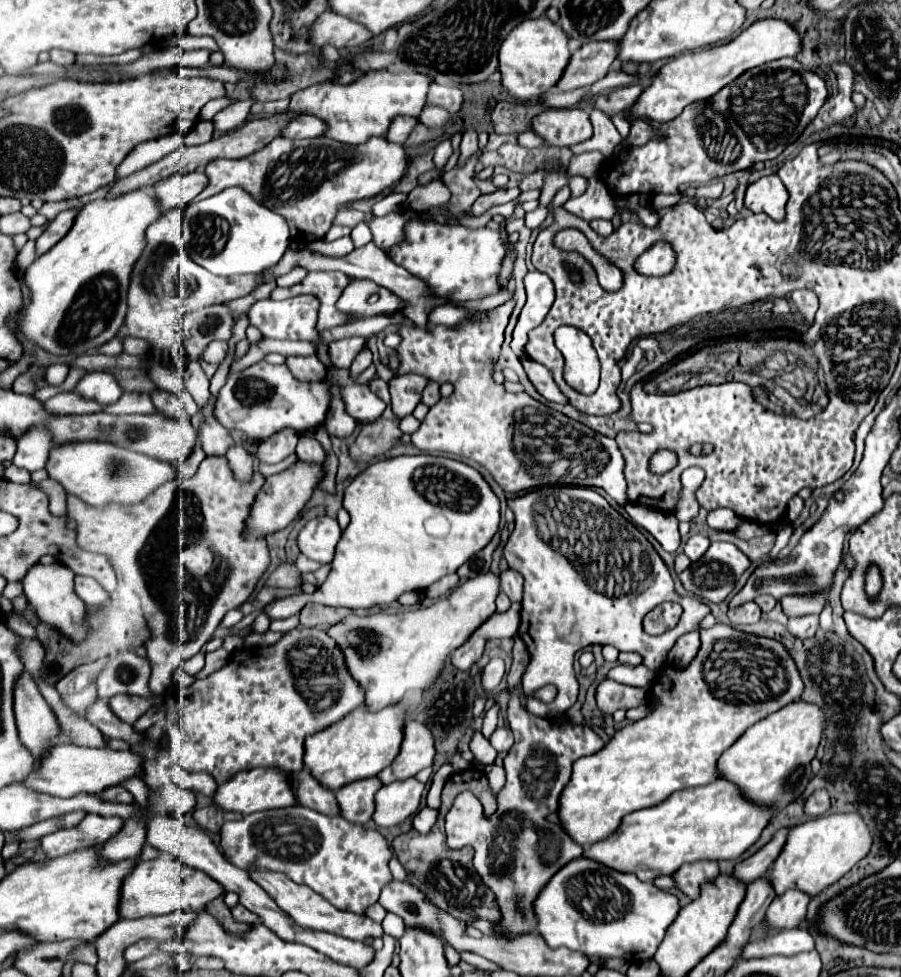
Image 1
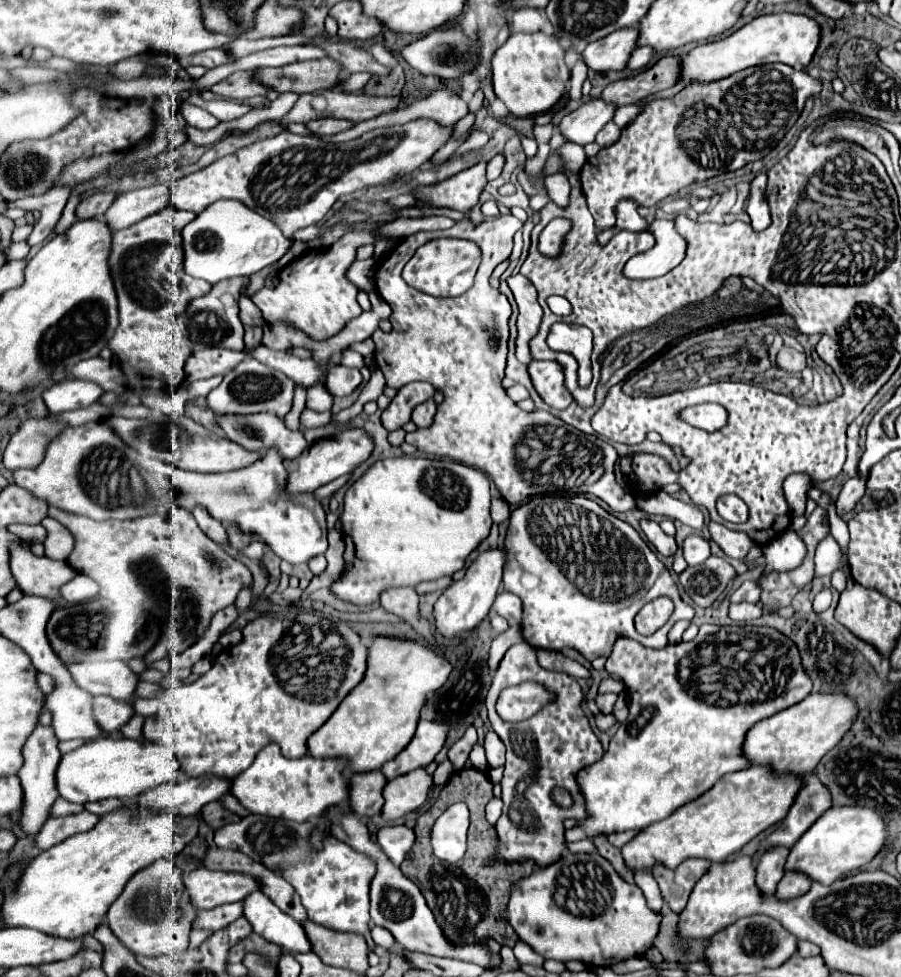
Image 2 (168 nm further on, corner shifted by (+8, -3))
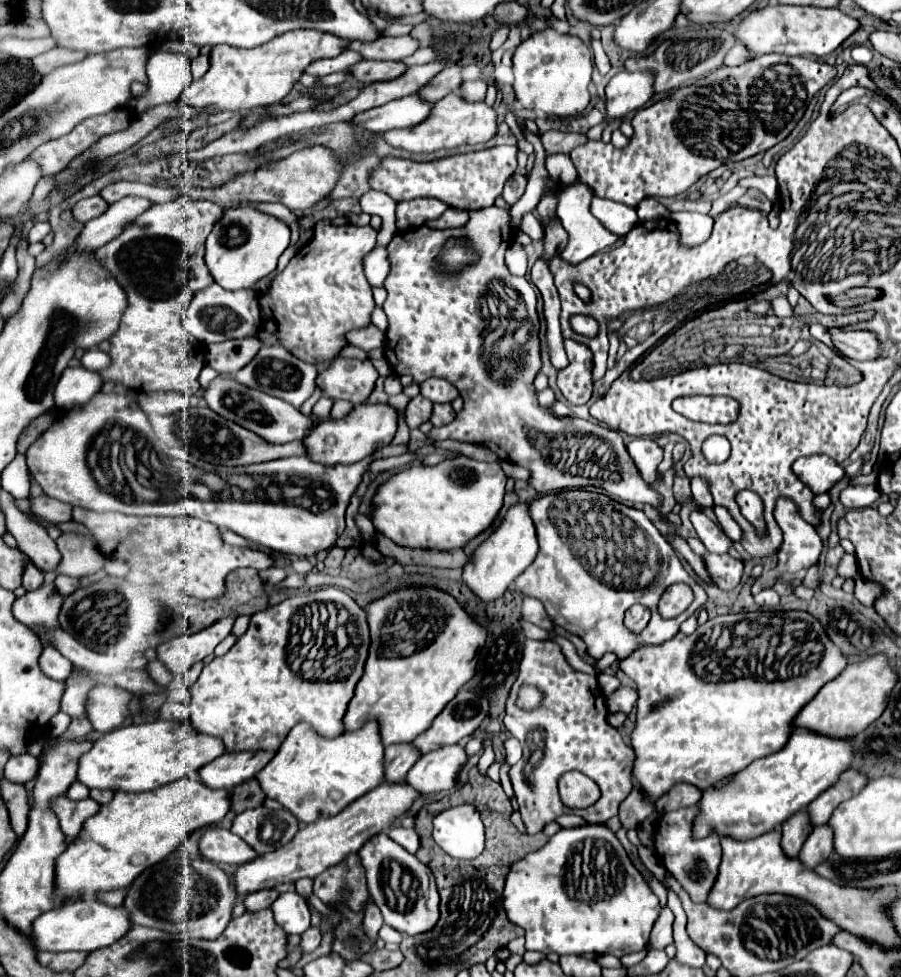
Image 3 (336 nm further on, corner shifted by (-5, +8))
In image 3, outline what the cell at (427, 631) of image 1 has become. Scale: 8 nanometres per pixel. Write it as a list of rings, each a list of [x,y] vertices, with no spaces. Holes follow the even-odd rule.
[[[515,504],[503,518],[503,524],[475,550],[469,564],[463,568],[463,582],[467,588],[481,598],[481,602],[493,602],[505,594],[509,584],[535,560],[537,538],[535,526],[529,518],[527,504]]]

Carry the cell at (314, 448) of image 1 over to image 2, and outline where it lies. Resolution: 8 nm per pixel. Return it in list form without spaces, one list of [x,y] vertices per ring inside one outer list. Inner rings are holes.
[[[252,413],[252,415],[216,415],[216,423],[218,427],[226,433],[226,437],[230,441],[238,441],[238,445],[242,445],[244,449],[250,451],[266,451],[266,449],[278,449],[278,453],[282,453],[282,457],[298,457],[306,447],[306,439],[302,435],[302,431],[290,431],[284,423],[284,419],[274,417],[272,413]]]

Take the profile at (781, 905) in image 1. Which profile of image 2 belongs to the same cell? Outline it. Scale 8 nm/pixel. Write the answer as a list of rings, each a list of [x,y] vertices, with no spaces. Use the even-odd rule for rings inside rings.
[[[786,871],[784,877],[778,883],[776,895],[780,899],[794,899],[794,897],[800,897],[802,893],[806,893],[810,889],[810,885],[812,885],[812,881],[804,873],[790,873],[790,871]]]

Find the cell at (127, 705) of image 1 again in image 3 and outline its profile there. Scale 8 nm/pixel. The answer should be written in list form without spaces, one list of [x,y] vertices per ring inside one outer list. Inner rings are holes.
[[[97,684],[87,700],[87,718],[95,730],[111,732],[123,724],[131,700],[133,694],[123,688]]]

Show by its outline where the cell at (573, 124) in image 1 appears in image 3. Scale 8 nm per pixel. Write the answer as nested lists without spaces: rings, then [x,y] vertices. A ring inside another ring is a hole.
[[[619,72],[615,74],[609,84],[605,86],[607,90],[607,100],[605,100],[605,118],[615,120],[627,116],[631,110],[639,110],[641,106],[647,104],[647,100],[653,96],[653,76],[649,72]]]

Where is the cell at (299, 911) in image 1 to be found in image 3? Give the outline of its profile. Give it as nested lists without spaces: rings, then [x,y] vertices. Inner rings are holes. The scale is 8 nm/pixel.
[[[209,828],[203,832],[199,840],[199,850],[207,860],[221,864],[243,864],[257,856],[257,852],[243,842],[243,838],[235,836],[225,828]]]

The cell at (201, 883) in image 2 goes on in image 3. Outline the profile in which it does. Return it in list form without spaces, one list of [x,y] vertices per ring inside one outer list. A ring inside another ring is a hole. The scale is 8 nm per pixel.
[[[383,782],[379,788],[371,790],[371,794],[365,794],[363,798],[359,798],[359,802],[351,802],[351,806],[347,806],[347,810],[341,810],[339,814],[335,814],[331,818],[319,818],[317,822],[307,824],[305,828],[301,828],[295,834],[295,838],[289,844],[285,844],[273,852],[261,854],[251,862],[239,864],[231,876],[231,886],[239,896],[243,896],[243,894],[265,890],[265,888],[275,888],[277,884],[295,882],[305,876],[315,878],[325,868],[339,864],[347,854],[359,852],[359,848],[371,836],[375,836],[381,830],[387,830],[395,818],[399,818],[401,814],[405,814],[409,810],[409,806],[413,804],[413,800],[417,796],[419,794],[415,790],[411,790],[411,786],[407,786],[407,784]]]

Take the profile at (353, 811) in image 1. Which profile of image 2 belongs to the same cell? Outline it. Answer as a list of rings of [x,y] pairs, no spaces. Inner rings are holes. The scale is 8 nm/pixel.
[[[380,769],[350,775],[350,807],[360,817],[370,817],[382,811],[382,789],[386,777]]]

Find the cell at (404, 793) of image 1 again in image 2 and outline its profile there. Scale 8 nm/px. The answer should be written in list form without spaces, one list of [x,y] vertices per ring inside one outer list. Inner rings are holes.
[[[416,769],[406,775],[394,777],[384,787],[384,799],[386,799],[382,807],[384,819],[400,819],[412,813],[414,809],[424,805],[432,789],[434,789],[434,779],[424,769]]]

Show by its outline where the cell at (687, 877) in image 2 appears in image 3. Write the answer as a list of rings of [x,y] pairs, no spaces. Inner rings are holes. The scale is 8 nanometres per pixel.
[[[697,806],[681,808],[675,812],[667,812],[659,818],[657,830],[655,830],[655,850],[659,858],[663,860],[665,868],[675,876],[675,880],[683,886],[683,890],[691,896],[693,902],[705,902],[707,894],[717,878],[717,868],[721,862],[721,844],[719,836],[693,840],[691,838],[691,822],[697,814]]]

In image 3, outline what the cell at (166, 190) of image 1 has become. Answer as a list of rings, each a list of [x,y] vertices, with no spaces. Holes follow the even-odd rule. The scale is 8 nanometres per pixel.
[[[125,196],[119,202],[111,204],[109,210],[93,220],[89,220],[83,228],[83,232],[79,234],[75,248],[83,250],[83,252],[95,252],[99,246],[107,244],[111,238],[119,236],[121,230],[131,224],[131,220],[135,220],[139,214],[143,214],[143,210],[147,210],[153,202],[147,198],[139,198],[139,196]]]

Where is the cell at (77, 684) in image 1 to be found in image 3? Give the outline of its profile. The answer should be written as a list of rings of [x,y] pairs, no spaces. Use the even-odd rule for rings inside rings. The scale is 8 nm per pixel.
[[[45,646],[43,648],[43,654],[39,658],[39,664],[41,664],[41,670],[53,678],[53,680],[59,680],[63,682],[67,678],[67,674],[71,672],[71,662],[67,658],[63,658],[59,652],[51,652],[51,646]]]

